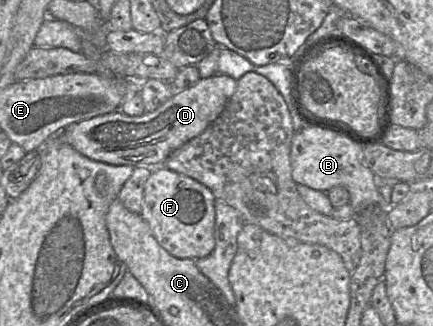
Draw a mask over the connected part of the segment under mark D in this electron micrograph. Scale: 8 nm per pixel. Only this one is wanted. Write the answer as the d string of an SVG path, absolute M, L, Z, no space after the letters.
M215 74L208 78L200 78L192 87L176 92L172 98L153 112L146 112L141 116L128 116L122 111L114 112L70 124L52 139L61 139L71 145L82 155L89 159L104 162L110 165L130 165L133 167L155 168L161 166L163 161L176 149L199 136L212 124L225 109L229 99L234 94L237 81L224 74Z

